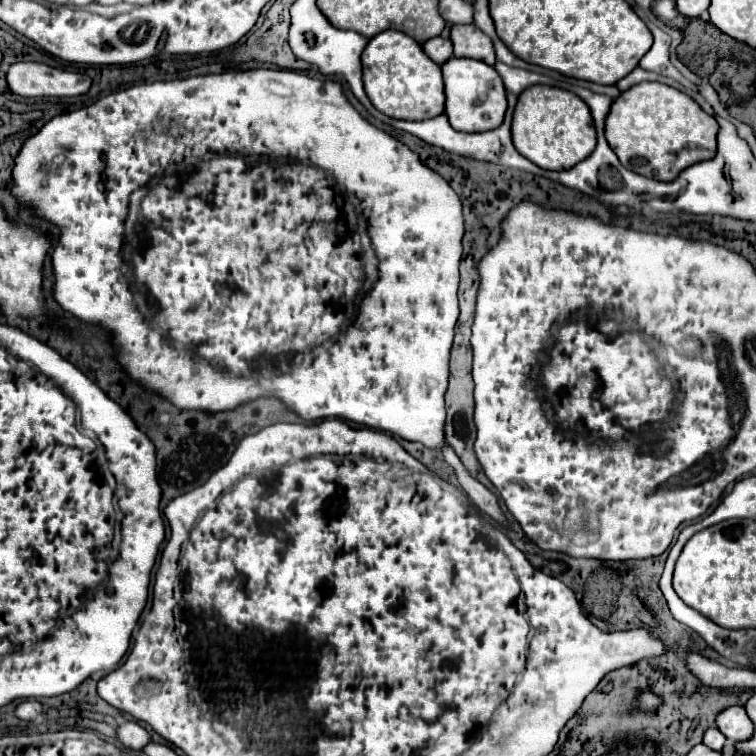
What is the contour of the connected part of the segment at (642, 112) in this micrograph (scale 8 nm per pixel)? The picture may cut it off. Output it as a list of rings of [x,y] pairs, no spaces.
[[[641,82],[621,92],[613,100],[605,124],[607,142],[619,162],[647,178],[671,182],[687,166],[711,160],[717,152],[717,120],[687,94],[659,82]]]

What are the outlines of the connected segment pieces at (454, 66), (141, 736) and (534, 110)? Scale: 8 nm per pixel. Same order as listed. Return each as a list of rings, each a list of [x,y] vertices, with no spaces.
[[[449,58],[443,66],[443,80],[445,80],[445,114],[455,130],[461,132],[485,132],[499,128],[505,118],[507,110],[507,94],[501,82],[501,76],[495,72],[493,66],[481,64],[481,60],[473,58]]]
[[[127,722],[121,728],[117,728],[117,736],[119,736],[121,744],[131,750],[143,750],[151,742],[149,732],[135,722]]]
[[[531,86],[523,90],[513,114],[511,134],[519,154],[543,170],[573,168],[573,164],[585,160],[597,144],[587,104],[573,92],[553,86]]]

